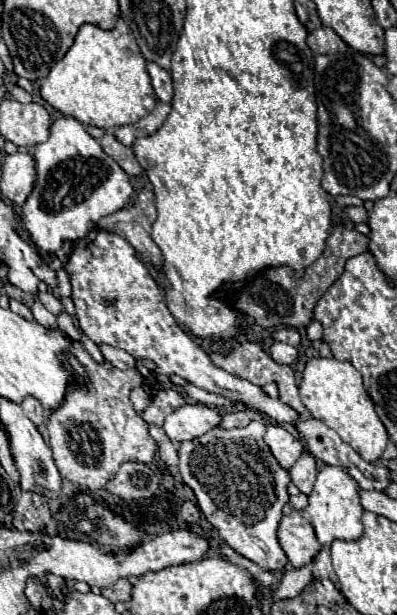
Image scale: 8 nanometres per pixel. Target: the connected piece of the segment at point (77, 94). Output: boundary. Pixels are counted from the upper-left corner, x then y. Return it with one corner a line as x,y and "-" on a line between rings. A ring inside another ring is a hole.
119,18
113,30
83,24
69,52
41,82
41,98
61,114
73,116
81,124
91,124
103,130
135,124
157,104
145,64
147,60
143,58
135,36
123,18

